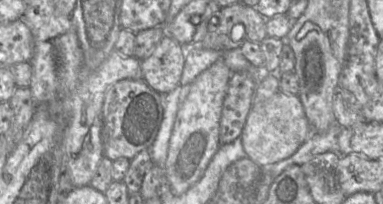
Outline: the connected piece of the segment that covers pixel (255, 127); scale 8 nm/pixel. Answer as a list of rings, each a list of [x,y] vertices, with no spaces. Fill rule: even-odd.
[[[280,90],[266,100],[252,104],[240,137],[247,157],[253,160],[258,166],[264,167],[293,155],[312,132],[299,96]]]

